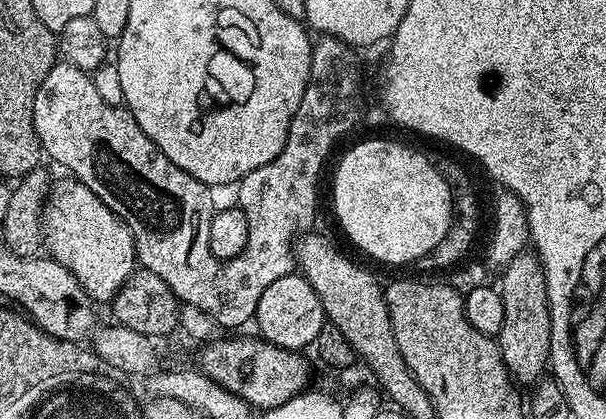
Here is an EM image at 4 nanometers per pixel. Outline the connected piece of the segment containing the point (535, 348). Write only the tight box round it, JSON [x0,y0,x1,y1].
[498,249,552,384]

